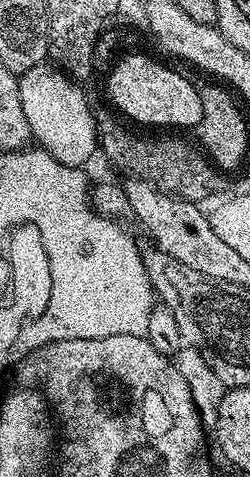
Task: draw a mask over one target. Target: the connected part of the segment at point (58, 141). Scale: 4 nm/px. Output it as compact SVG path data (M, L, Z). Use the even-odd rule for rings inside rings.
M49 62L34 65L18 79L21 108L29 121L34 141L59 163L67 167L84 167L84 163L99 148L98 123L93 120L92 105L87 102L84 92L78 87L80 85Z

